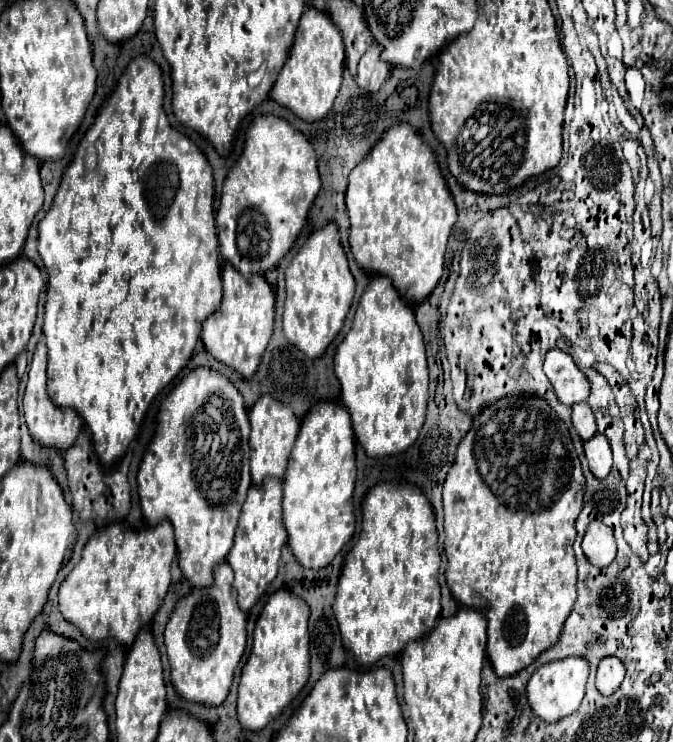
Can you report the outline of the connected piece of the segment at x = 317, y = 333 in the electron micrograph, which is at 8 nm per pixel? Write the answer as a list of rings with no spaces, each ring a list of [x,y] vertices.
[[[323,226],[323,230],[315,230],[315,234],[307,238],[299,254],[295,254],[293,262],[285,270],[285,280],[287,280],[287,298],[283,312],[285,338],[305,356],[319,358],[339,334],[355,294],[355,280],[349,272],[349,264],[335,226]]]

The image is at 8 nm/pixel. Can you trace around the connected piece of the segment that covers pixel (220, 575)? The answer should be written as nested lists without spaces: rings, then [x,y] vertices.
[[[223,562],[215,568],[213,586],[191,590],[189,596],[181,598],[165,628],[165,648],[167,648],[167,658],[171,664],[171,682],[181,698],[203,704],[203,706],[219,706],[227,698],[233,676],[235,676],[235,668],[239,666],[245,646],[247,646],[245,626],[247,626],[247,616],[239,610],[235,602],[235,594],[233,594],[233,570],[227,562]]]

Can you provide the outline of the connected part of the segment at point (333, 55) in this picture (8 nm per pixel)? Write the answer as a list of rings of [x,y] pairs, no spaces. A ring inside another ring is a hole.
[[[309,8],[303,12],[295,44],[291,48],[291,54],[279,72],[279,78],[271,90],[271,98],[277,104],[283,104],[289,108],[295,116],[307,122],[323,120],[327,112],[331,110],[337,92],[343,82],[343,66],[345,66],[345,50],[343,50],[343,38],[337,30],[337,26],[327,18],[325,12],[319,12],[315,8]]]

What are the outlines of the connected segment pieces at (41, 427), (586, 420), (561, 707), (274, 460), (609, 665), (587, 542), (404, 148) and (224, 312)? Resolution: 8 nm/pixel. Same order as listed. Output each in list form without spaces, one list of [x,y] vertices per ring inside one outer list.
[[[39,344],[33,354],[31,368],[29,368],[29,380],[27,380],[25,398],[23,398],[23,416],[25,416],[25,424],[29,428],[31,438],[39,446],[65,452],[69,446],[73,446],[73,442],[81,430],[81,418],[73,410],[61,410],[51,402],[51,398],[47,396],[47,390],[45,390],[45,386],[47,386],[45,370],[47,370],[47,350],[45,350],[45,344]]]
[[[583,402],[583,404],[575,404],[571,406],[571,420],[573,420],[573,426],[577,430],[577,434],[587,440],[591,438],[595,432],[597,432],[597,424],[595,424],[595,416],[591,412],[591,408]]]
[[[569,656],[569,658],[541,666],[531,676],[531,680],[527,684],[527,700],[529,700],[531,710],[547,722],[559,720],[567,714],[575,712],[579,708],[583,696],[585,696],[587,676],[589,676],[589,662],[587,662],[585,656]]]
[[[263,396],[257,400],[257,404],[249,412],[251,422],[251,478],[255,486],[261,486],[265,478],[283,478],[287,460],[291,454],[291,448],[295,444],[295,438],[301,428],[301,420],[293,414],[291,408],[275,402],[271,396]]]
[[[607,656],[601,660],[599,670],[597,670],[597,690],[603,696],[611,696],[623,682],[625,678],[625,664],[617,656]]]
[[[597,520],[587,526],[581,546],[583,546],[583,552],[589,558],[589,562],[599,568],[609,566],[617,554],[613,530],[607,524],[597,522]]]
[[[397,124],[373,146],[371,154],[349,174],[347,214],[351,222],[349,244],[355,262],[369,274],[383,274],[393,280],[399,296],[407,302],[425,300],[441,280],[447,240],[457,220],[453,196],[445,188],[441,170],[431,148],[409,124]]]
[[[231,264],[223,268],[223,302],[203,322],[201,340],[207,352],[221,364],[233,368],[243,380],[249,380],[273,334],[273,314],[275,314],[275,294],[263,276],[243,278]]]

